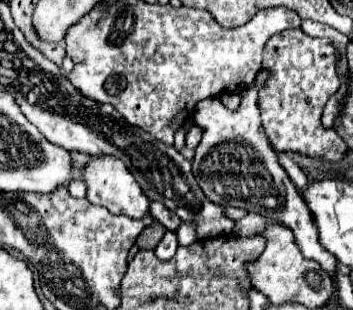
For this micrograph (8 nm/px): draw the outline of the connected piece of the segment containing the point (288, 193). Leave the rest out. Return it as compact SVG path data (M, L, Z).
M259 73L255 83L249 89L245 89L241 105L235 113L227 111L227 107L219 101L219 97L209 97L199 101L193 113L193 121L201 129L205 129L205 133L195 149L195 159L193 159L195 179L199 181L203 193L207 193L207 197L213 203L221 207L233 205L245 211L255 211L267 219L273 219L289 227L293 231L295 243L301 249L303 257L315 259L335 283L337 259L331 257L331 253L327 253L319 245L319 235L315 233L315 223L311 221L311 213L307 213L307 205L303 205L303 199L299 197L295 185L291 183L285 169L279 165L279 159L263 131L259 107L257 107L257 93L259 93L259 85L263 85L263 77L267 77L267 73Z

